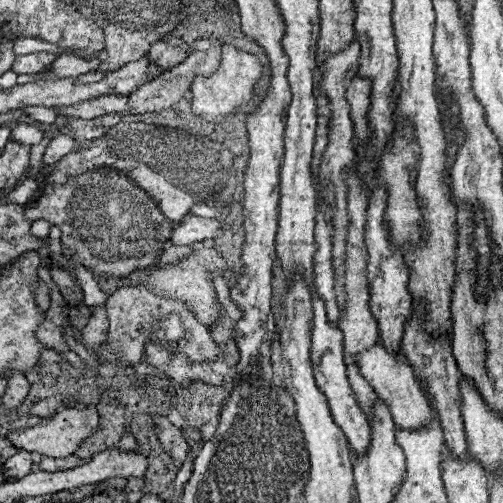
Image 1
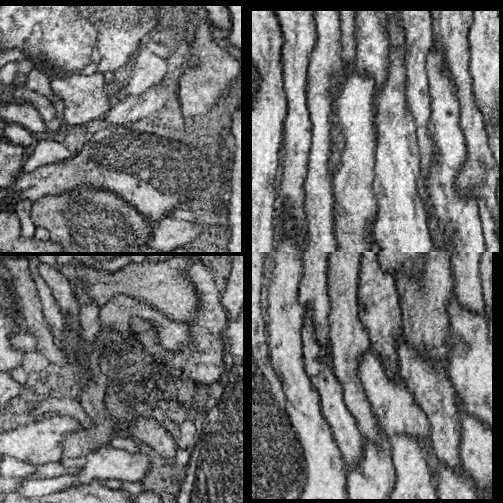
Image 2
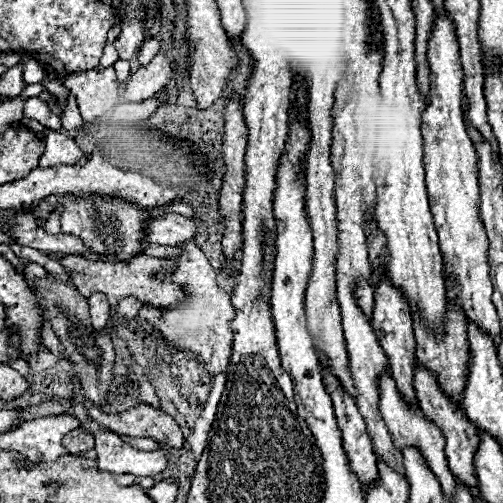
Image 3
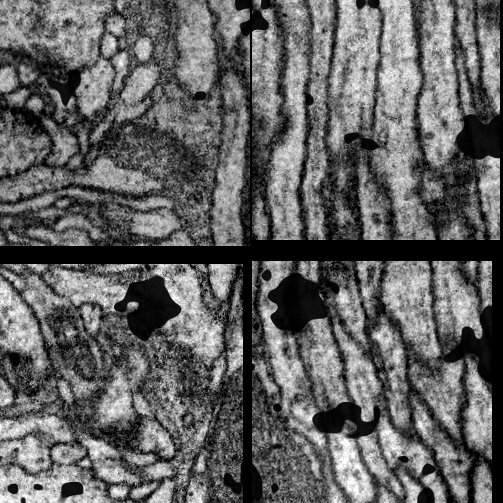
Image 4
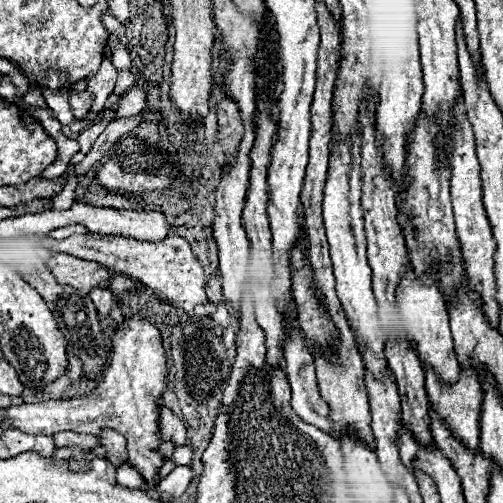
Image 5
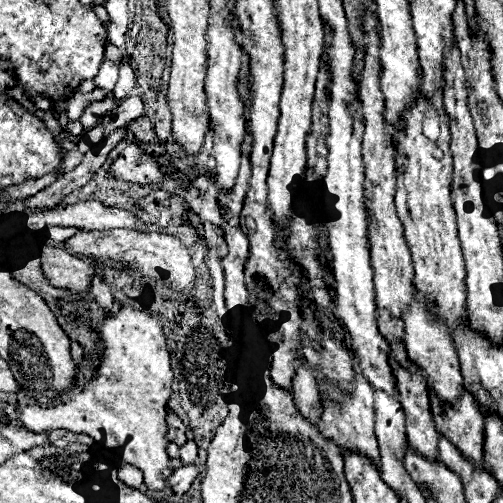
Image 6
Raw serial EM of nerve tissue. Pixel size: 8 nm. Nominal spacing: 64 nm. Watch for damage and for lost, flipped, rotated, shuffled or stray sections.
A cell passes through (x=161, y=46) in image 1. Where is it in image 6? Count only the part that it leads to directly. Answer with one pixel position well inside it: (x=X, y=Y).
(x=132, y=108)

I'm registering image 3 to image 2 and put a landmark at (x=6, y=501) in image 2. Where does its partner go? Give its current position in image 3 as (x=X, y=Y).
(x=15, y=497)

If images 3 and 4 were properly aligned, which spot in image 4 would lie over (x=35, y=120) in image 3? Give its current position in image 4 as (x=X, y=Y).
(x=33, y=114)

